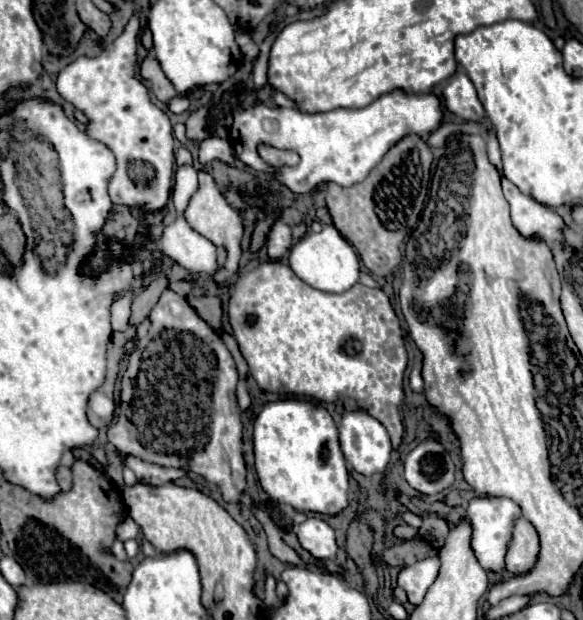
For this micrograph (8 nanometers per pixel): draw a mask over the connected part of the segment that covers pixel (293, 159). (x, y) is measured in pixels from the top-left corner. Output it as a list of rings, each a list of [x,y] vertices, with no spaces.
[[[261,143],[259,147],[257,147],[257,151],[259,151],[259,157],[269,165],[269,167],[275,167],[275,169],[279,169],[279,167],[293,167],[293,165],[297,165],[299,163],[299,155],[295,153],[295,151],[283,151],[283,149],[277,149],[277,147],[273,147],[273,145],[267,145],[267,143]]]

